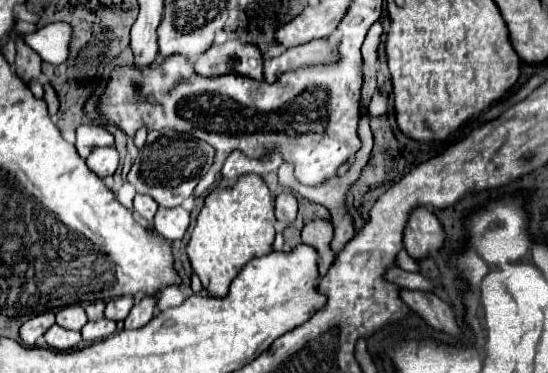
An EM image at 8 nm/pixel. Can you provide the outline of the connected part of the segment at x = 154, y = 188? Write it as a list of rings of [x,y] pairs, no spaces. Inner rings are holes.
[[[169,128],[153,130],[149,132],[145,146],[139,150],[139,156],[127,174],[127,182],[133,184],[139,194],[153,196],[159,206],[175,208],[193,194],[199,178],[213,164],[213,154],[215,150],[207,142],[193,138],[191,134],[175,132]]]

